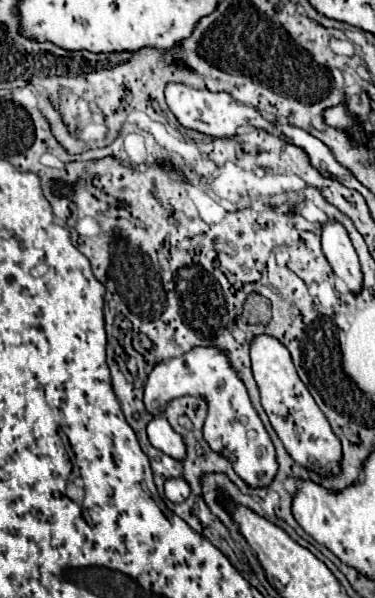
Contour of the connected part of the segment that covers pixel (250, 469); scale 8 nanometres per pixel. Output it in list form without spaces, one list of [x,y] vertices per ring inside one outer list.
[[[194,348],[184,356],[158,362],[146,380],[144,406],[150,414],[160,414],[170,400],[186,394],[202,396],[208,402],[208,414],[202,426],[202,436],[208,446],[228,458],[234,466],[234,472],[250,488],[270,486],[278,472],[276,450],[268,432],[262,426],[262,420],[250,404],[242,380],[230,366],[226,352],[220,352],[216,348]]]

